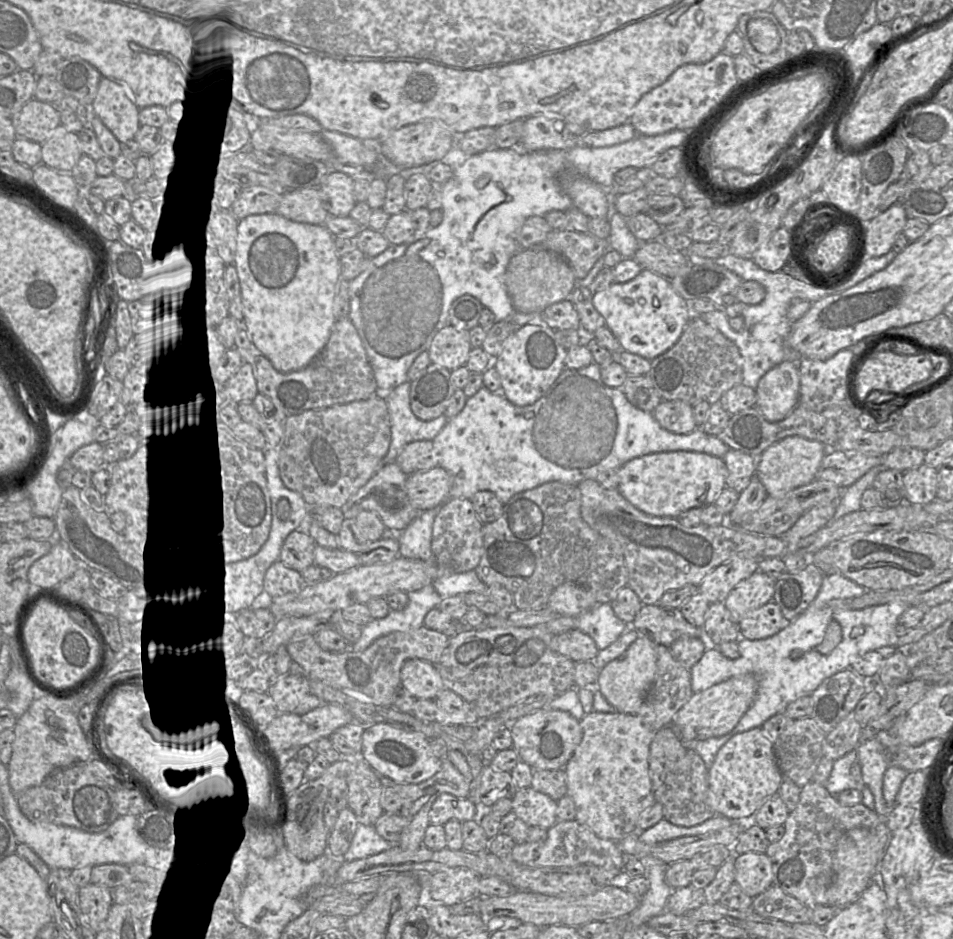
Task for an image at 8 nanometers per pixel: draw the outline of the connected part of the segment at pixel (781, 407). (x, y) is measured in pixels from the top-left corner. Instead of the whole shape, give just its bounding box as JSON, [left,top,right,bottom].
[755,361,800,422]

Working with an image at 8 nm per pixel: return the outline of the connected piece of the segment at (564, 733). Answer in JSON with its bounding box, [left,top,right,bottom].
[510,709,582,769]

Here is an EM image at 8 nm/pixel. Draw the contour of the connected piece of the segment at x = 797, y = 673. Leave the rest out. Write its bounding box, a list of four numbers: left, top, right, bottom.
[683,572,910,766]

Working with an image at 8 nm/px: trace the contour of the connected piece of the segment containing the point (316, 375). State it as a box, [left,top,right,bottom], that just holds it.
[251,317,377,423]

